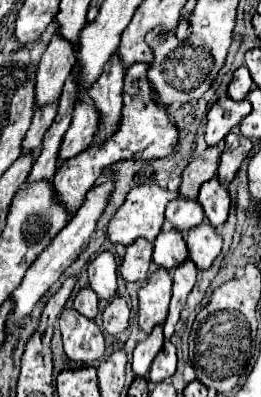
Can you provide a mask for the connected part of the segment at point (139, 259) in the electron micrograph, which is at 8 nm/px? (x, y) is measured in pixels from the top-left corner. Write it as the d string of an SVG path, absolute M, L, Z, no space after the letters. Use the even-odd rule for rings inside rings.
M138 238L128 246L128 252L120 266L120 276L126 282L144 280L148 274L150 262L152 262L152 244L144 238Z

